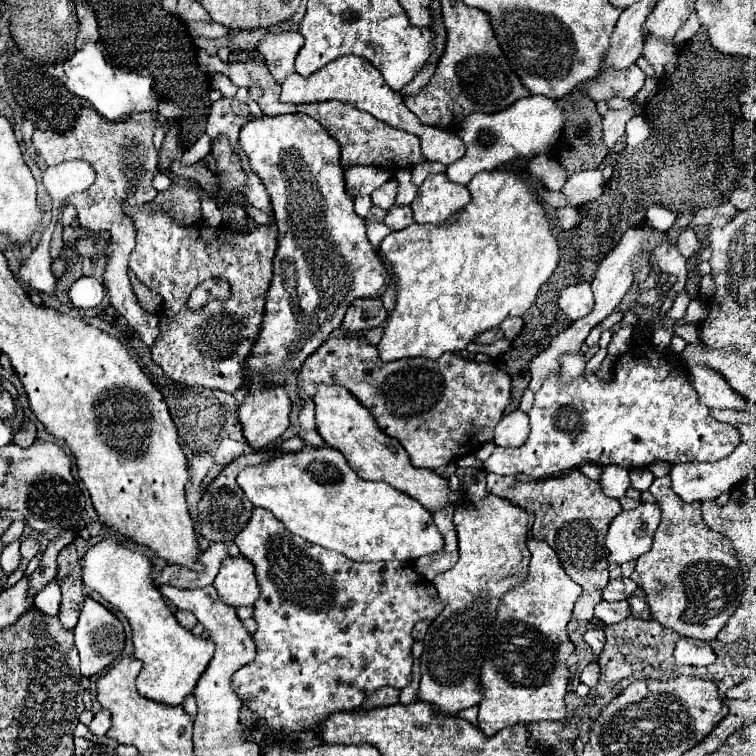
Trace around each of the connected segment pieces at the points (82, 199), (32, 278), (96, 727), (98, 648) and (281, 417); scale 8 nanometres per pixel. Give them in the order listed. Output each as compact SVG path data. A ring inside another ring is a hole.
M82 104L76 124L70 130L52 132L52 130L34 128L34 134L32 134L32 142L48 166L56 166L60 162L76 160L76 158L82 158L94 166L96 180L90 186L90 190L74 194L66 202L76 208L80 226L84 226L88 230L108 230L110 232L112 256L108 258L108 266L106 266L106 274L104 274L106 290L110 294L112 306L126 318L126 322L138 332L140 340L148 348L152 348L152 344L158 338L160 314L150 314L150 312L142 310L132 292L132 286L128 280L128 256L134 248L136 228L134 228L134 222L128 216L128 212L124 212L124 208L141 206L151 202L152 198L156 196L152 178L158 172L158 152L152 144L152 134L154 134L154 120L148 112L130 116L128 120L112 122L112 120L104 120L94 108L90 108L86 104Z
M54 220L42 232L40 244L32 250L32 254L28 256L28 260L24 260L22 266L20 266L20 278L22 278L22 282L28 284L30 288L46 292L46 294L56 294L56 278L54 278L54 274L50 270L52 256L50 256L50 250L48 250L52 230L54 230Z
M102 710L102 712L98 712L98 714L92 718L92 722L88 724L88 730L90 730L92 734L96 734L96 736L104 736L104 734L108 732L110 724L112 724L110 712L108 712L108 710Z
M90 596L84 598L84 608L80 612L80 620L78 620L72 634L76 638L76 648L80 652L80 672L86 678L98 674L100 670L110 666L122 654L124 628L120 624L120 620L108 608L104 608L100 602L92 600Z
M262 382L252 384L250 396L238 408L238 420L244 428L244 438L254 450L262 450L284 434L288 428L292 404L282 386L264 388Z

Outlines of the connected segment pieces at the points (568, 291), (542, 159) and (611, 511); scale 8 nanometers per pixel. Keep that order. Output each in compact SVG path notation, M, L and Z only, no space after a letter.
M582 282L582 284L574 284L574 286L564 288L560 292L558 306L560 306L562 314L568 316L568 320L572 320L572 322L578 318L584 318L594 308L590 284Z
M548 154L534 156L528 162L528 172L530 172L530 176L538 178L548 190L560 190L568 180L564 166Z
M572 470L558 478L518 482L512 476L488 474L488 492L498 498L510 500L512 504L534 514L532 536L536 540L548 542L548 546L558 554L566 574L582 586L582 596L574 606L572 618L586 624L594 616L594 606L602 600L602 590L608 584L608 548L604 544L610 522L622 512L616 498L608 498L600 484L586 478L580 470Z

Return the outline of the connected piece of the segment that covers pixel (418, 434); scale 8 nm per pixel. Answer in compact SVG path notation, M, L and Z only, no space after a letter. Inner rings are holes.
M330 336L302 364L298 374L302 406L314 400L318 384L344 386L370 410L380 430L406 448L410 462L426 470L446 466L454 458L474 454L478 446L492 442L494 426L510 404L510 376L492 362L478 364L456 354L444 354L438 360L416 358L384 364L374 344L348 336Z

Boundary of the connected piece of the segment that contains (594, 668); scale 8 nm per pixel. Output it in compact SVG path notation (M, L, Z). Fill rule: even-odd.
M590 662L590 664L582 670L582 674L580 674L580 682L588 684L588 686L592 688L592 686L596 686L598 676L600 676L600 666L598 666L598 662Z

